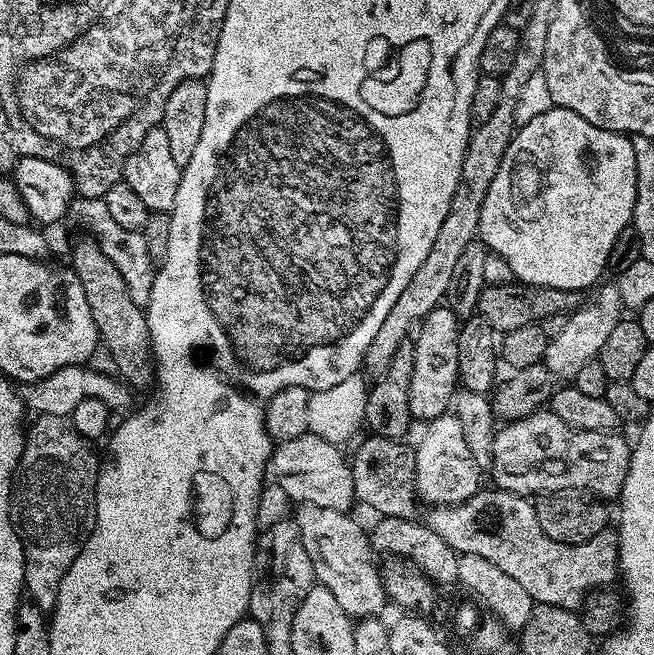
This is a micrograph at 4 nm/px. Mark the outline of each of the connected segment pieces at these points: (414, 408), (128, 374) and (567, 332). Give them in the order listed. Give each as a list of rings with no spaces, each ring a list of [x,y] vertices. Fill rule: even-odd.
[[[447,306],[430,310],[426,318],[420,321],[414,332],[414,375],[410,378],[410,414],[413,421],[427,422],[445,415],[453,407],[458,391],[460,371],[458,370],[458,338],[462,327],[461,317],[454,315]]]
[[[84,234],[73,246],[70,267],[76,273],[78,282],[82,282],[82,290],[86,290],[86,303],[94,318],[96,335],[99,343],[113,356],[119,379],[133,389],[144,388],[147,384],[149,387],[154,380],[154,361],[148,318],[145,309],[140,308],[134,298],[130,298],[130,290],[126,290],[126,278],[122,278],[122,274],[118,274],[118,266],[114,266],[114,262],[102,254],[102,246],[98,246],[96,237],[91,234]]]
[[[612,282],[603,284],[601,283],[595,289],[595,292],[597,291],[596,304],[585,303],[584,307],[571,313],[568,316],[565,328],[562,329],[562,334],[549,339],[542,362],[557,381],[575,381],[578,370],[582,370],[582,366],[586,366],[586,362],[599,357],[602,345],[606,342],[606,337],[612,333],[614,326],[618,326],[618,322],[622,319],[622,313],[626,307],[617,285]]]

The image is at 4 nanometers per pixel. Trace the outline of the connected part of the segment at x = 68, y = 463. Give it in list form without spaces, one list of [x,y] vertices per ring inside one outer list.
[[[58,414],[36,416],[27,425],[24,449],[12,481],[12,525],[20,535],[24,547],[24,586],[31,603],[37,604],[46,614],[56,606],[58,590],[62,590],[62,578],[70,570],[70,562],[78,558],[88,535],[96,525],[96,479],[101,461],[96,460],[93,445],[78,430],[74,430],[71,419]]]

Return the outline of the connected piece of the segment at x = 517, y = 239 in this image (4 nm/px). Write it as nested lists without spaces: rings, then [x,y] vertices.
[[[554,106],[550,110],[546,110],[546,114],[538,114],[538,118],[530,118],[530,122],[517,127],[510,146],[502,158],[502,166],[498,166],[498,174],[494,174],[494,182],[490,182],[490,190],[486,190],[486,202],[482,202],[482,218],[478,229],[478,239],[488,247],[491,255],[504,259],[506,266],[510,266],[513,277],[521,284],[554,286],[575,292],[588,290],[588,287],[591,289],[601,279],[599,276],[606,272],[610,249],[614,247],[618,234],[622,234],[622,230],[631,225],[635,201],[636,151],[631,139],[621,133],[602,130],[598,126],[586,122],[586,118],[574,114],[574,110]]]

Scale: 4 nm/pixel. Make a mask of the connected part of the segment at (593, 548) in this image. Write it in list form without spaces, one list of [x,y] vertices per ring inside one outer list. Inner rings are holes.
[[[495,486],[489,489],[489,492],[475,492],[461,504],[429,507],[426,517],[428,528],[434,530],[434,534],[439,534],[459,555],[479,554],[481,558],[494,562],[494,566],[499,566],[505,574],[510,574],[510,578],[515,578],[536,604],[576,610],[583,605],[588,593],[596,591],[597,588],[608,588],[615,580],[617,583],[621,575],[620,534],[615,527],[603,528],[598,534],[594,534],[594,538],[581,544],[554,542],[554,538],[550,538],[550,534],[546,534],[546,530],[542,530],[541,524],[538,523],[536,505],[529,497],[519,496],[516,492],[504,492]]]

